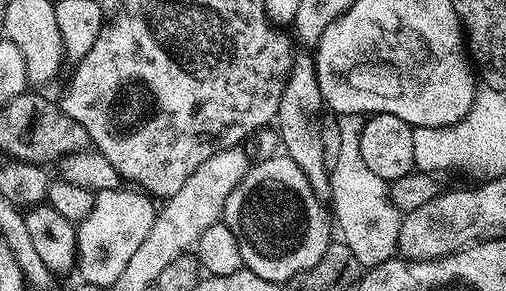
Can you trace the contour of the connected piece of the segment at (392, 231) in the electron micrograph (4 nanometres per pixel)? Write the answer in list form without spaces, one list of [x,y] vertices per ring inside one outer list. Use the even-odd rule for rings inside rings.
[[[343,115],[338,118],[340,147],[343,149],[339,149],[339,157],[331,164],[332,174],[329,177],[329,188],[331,190],[331,211],[335,216],[336,226],[337,223],[341,226],[340,238],[351,249],[351,253],[355,253],[355,257],[359,257],[362,268],[368,269],[397,255],[397,238],[403,212],[390,201],[377,205],[377,207],[363,209],[359,213],[359,217],[355,217],[355,225],[351,221],[351,195],[353,195],[353,191],[357,191],[357,186],[365,183],[365,179],[373,179],[373,187],[381,187],[382,197],[389,195],[388,182],[376,176],[368,166],[365,167],[365,171],[353,171],[353,161],[359,161],[359,137],[362,122],[363,119],[360,115]],[[337,175],[349,177],[346,187],[341,188],[341,179]]]

